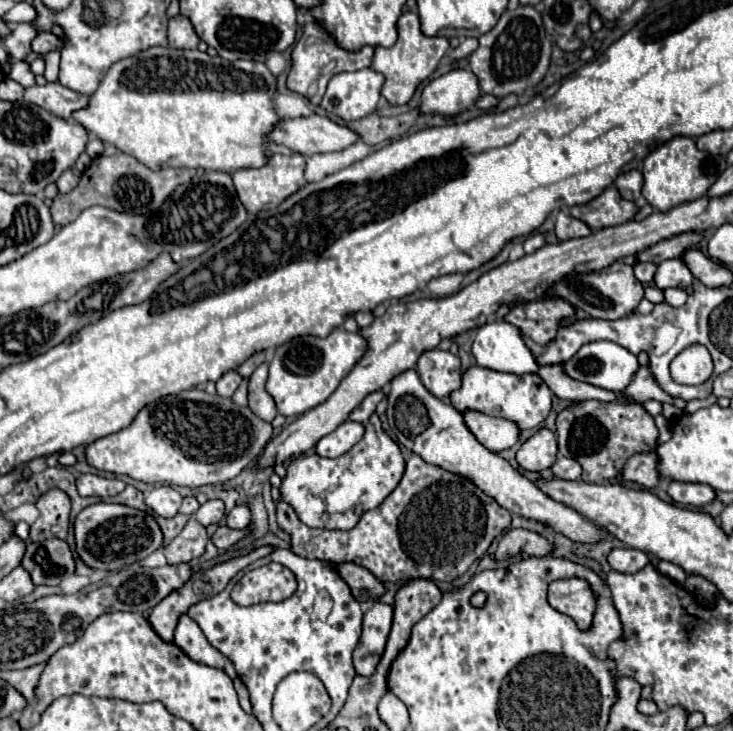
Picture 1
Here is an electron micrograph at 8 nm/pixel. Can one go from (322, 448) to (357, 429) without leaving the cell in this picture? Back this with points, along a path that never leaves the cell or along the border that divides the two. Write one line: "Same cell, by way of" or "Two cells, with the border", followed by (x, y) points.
Same cell, by way of (326, 442), (337, 448)

